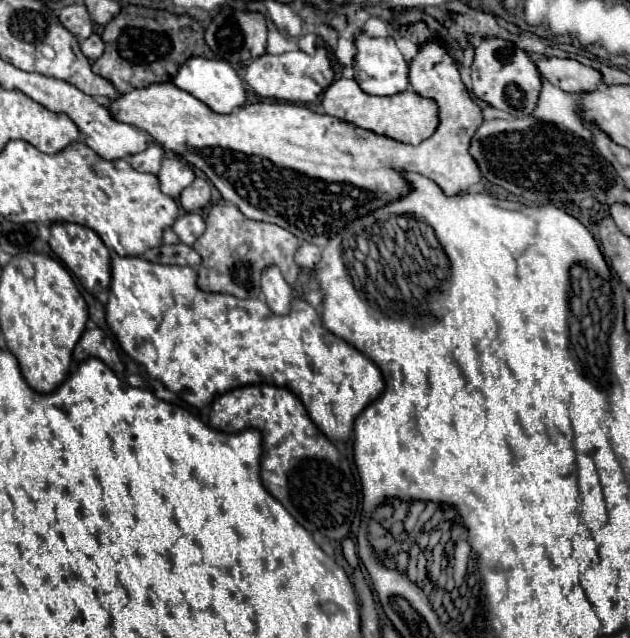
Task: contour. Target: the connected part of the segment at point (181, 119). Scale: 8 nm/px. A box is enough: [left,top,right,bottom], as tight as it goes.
[111,41,483,247]

